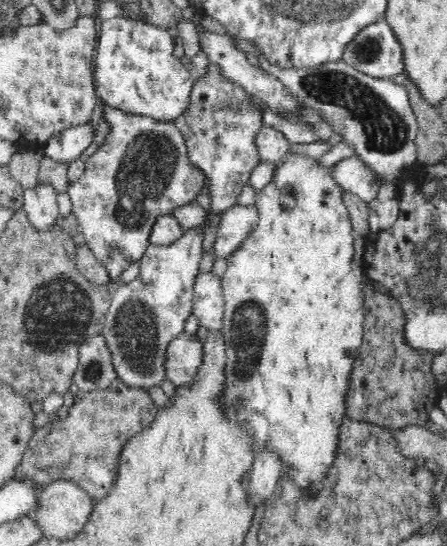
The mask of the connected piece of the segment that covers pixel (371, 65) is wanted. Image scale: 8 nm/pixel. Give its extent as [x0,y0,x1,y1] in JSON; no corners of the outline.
[342,19,405,79]

